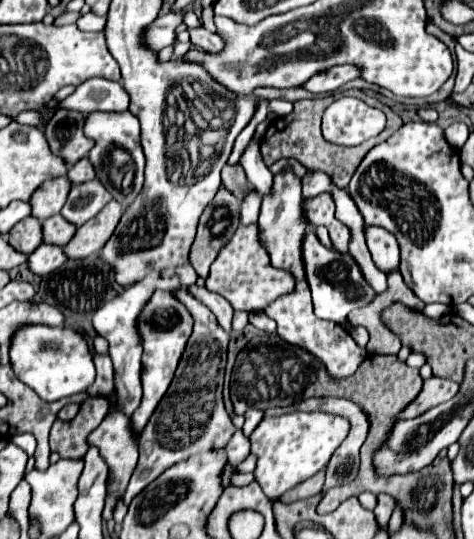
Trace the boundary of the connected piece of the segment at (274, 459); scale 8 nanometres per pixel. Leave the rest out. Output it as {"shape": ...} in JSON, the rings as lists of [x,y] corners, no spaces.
{"shape":[[[314,411],[314,413],[288,413],[280,417],[264,417],[262,423],[250,435],[250,453],[258,457],[256,479],[262,491],[270,497],[282,497],[284,491],[302,483],[304,479],[318,473],[336,447],[348,435],[348,423],[342,417]]]}

